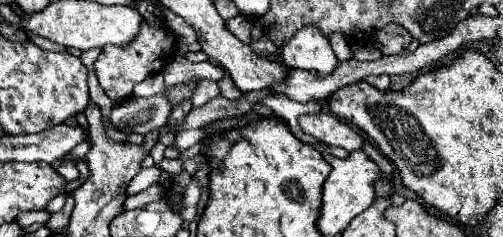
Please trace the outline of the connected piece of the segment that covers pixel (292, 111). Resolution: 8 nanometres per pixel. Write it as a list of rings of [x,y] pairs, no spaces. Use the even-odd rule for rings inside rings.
[[[268,94],[268,98],[264,98],[262,102],[264,106],[272,108],[280,118],[284,118],[288,122],[288,128],[292,130],[292,134],[306,142],[306,144],[314,144],[316,140],[310,138],[300,130],[300,126],[296,126],[296,118],[302,114],[318,114],[320,112],[320,102],[308,102],[308,104],[300,104],[300,102],[292,102],[290,98],[280,98],[280,94]]]

